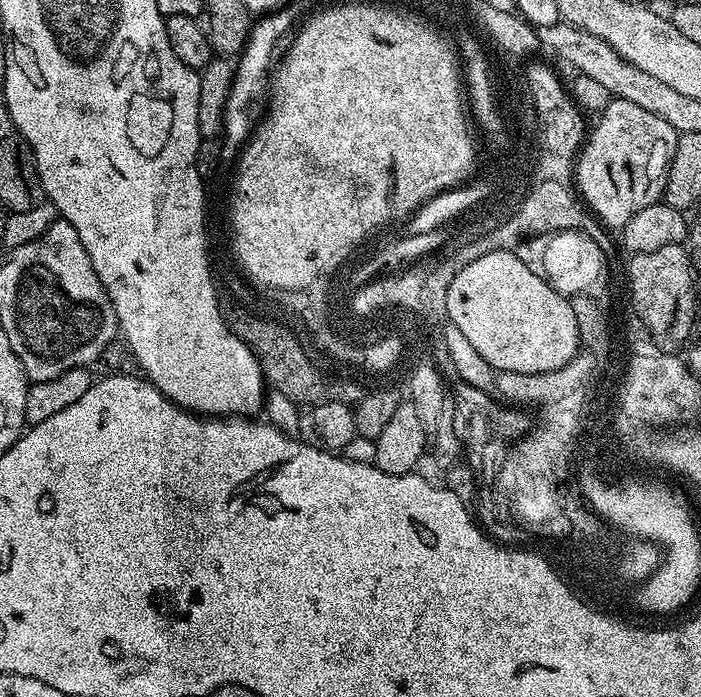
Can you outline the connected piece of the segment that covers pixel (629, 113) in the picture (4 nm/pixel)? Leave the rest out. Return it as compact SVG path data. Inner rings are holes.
M612 98L604 110L599 113L600 121L596 124L596 129L589 131L586 136L586 143L583 145L582 151L579 153L578 159L574 165L574 180L579 186L579 195L582 197L583 203L594 213L597 220L609 229L623 229L626 222L630 222L630 218L634 218L634 214L638 214L638 210L642 210L646 206L657 203L664 195L664 183L668 177L668 164L672 161L672 155L676 149L676 138L678 133L670 126L670 122L662 122L662 118L658 118L658 114L650 114L650 110L642 110L642 106L634 106L634 102L626 102Z

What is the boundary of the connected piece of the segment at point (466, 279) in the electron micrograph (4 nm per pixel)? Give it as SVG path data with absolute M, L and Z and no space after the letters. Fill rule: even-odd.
M515 251L484 254L470 262L446 290L448 319L500 371L542 374L570 362L580 345L578 322L569 297L556 291L537 269L516 257Z

